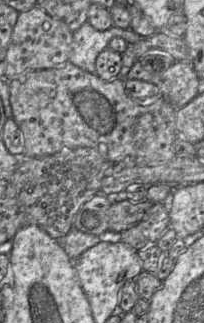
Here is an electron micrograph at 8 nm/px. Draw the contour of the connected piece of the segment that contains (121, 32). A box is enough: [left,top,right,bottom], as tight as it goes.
[69,21,143,73]

